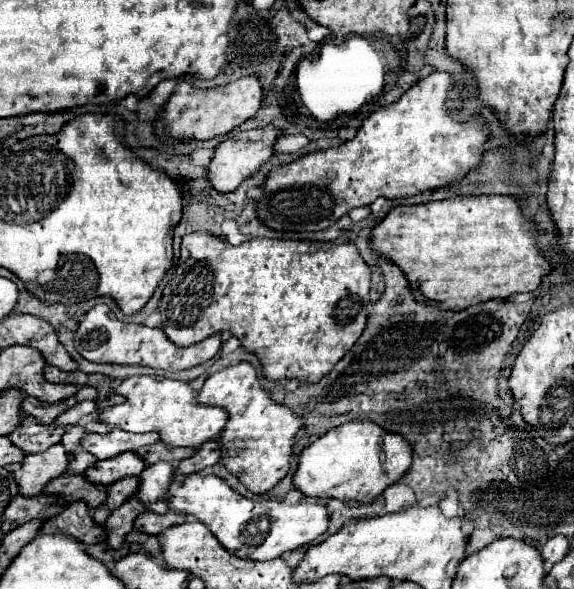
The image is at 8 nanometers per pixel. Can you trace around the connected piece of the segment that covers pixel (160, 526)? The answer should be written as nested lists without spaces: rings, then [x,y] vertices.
[[[141,513],[141,517],[135,519],[133,527],[143,531],[143,533],[149,533],[149,535],[159,535],[161,531],[173,527],[173,525],[181,525],[185,523],[187,517],[181,515],[181,513],[165,513],[165,515],[157,515],[157,513]]]

